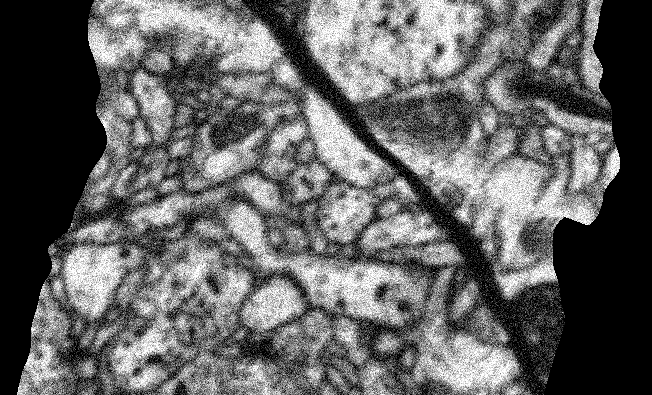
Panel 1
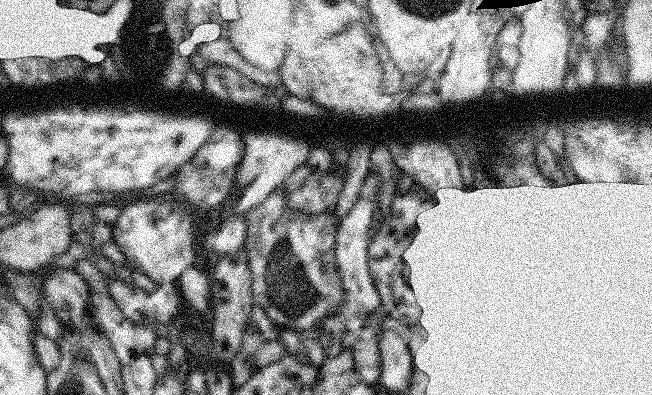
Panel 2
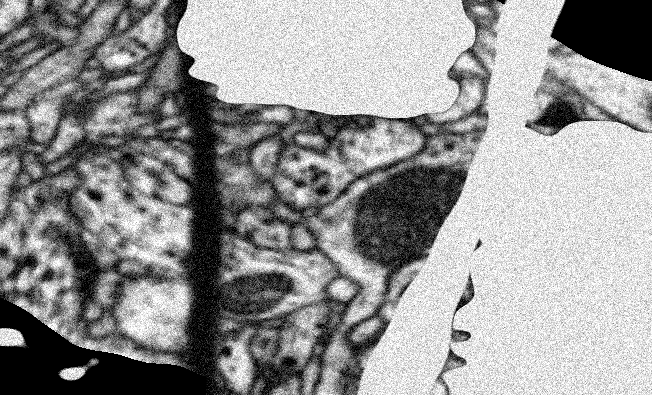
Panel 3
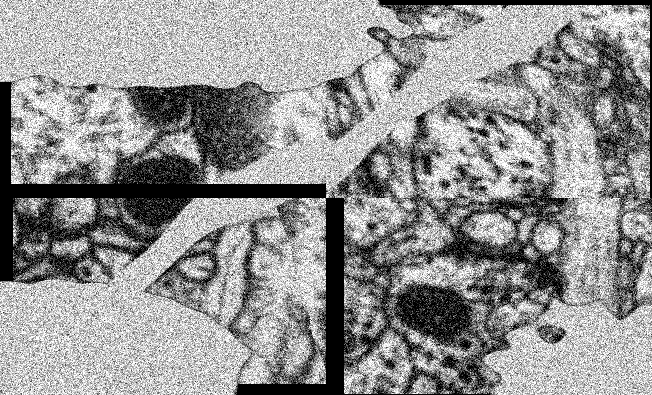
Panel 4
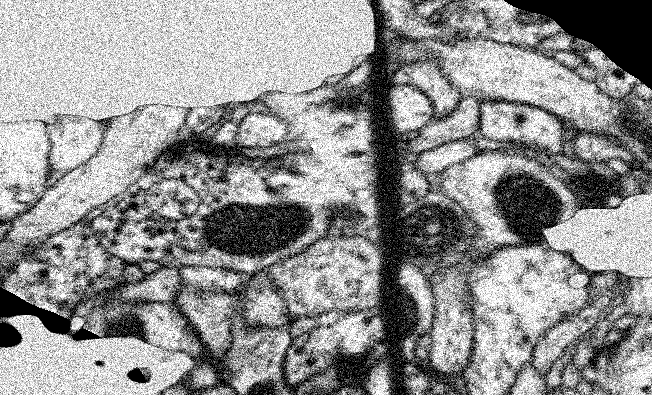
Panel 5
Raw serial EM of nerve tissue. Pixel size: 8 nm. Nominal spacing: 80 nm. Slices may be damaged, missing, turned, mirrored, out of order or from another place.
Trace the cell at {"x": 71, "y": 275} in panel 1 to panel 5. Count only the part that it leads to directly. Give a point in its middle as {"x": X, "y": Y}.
{"x": 171, "y": 339}

